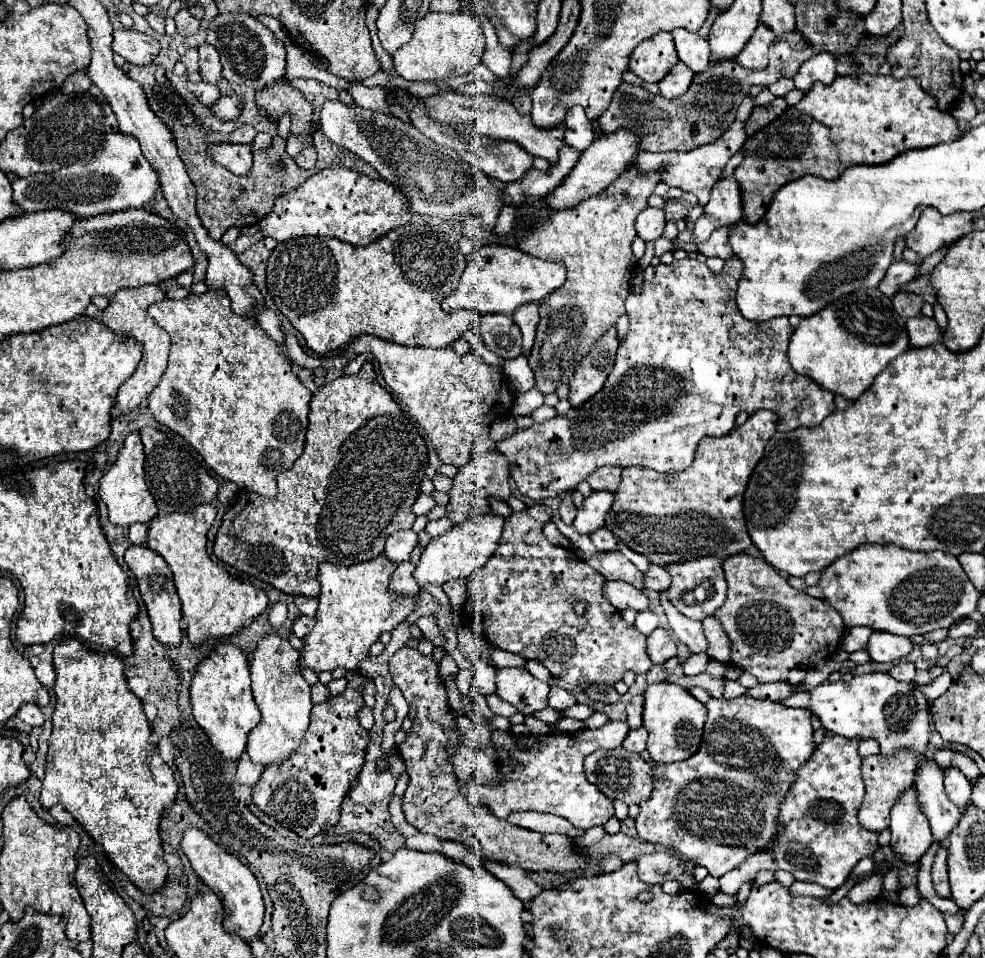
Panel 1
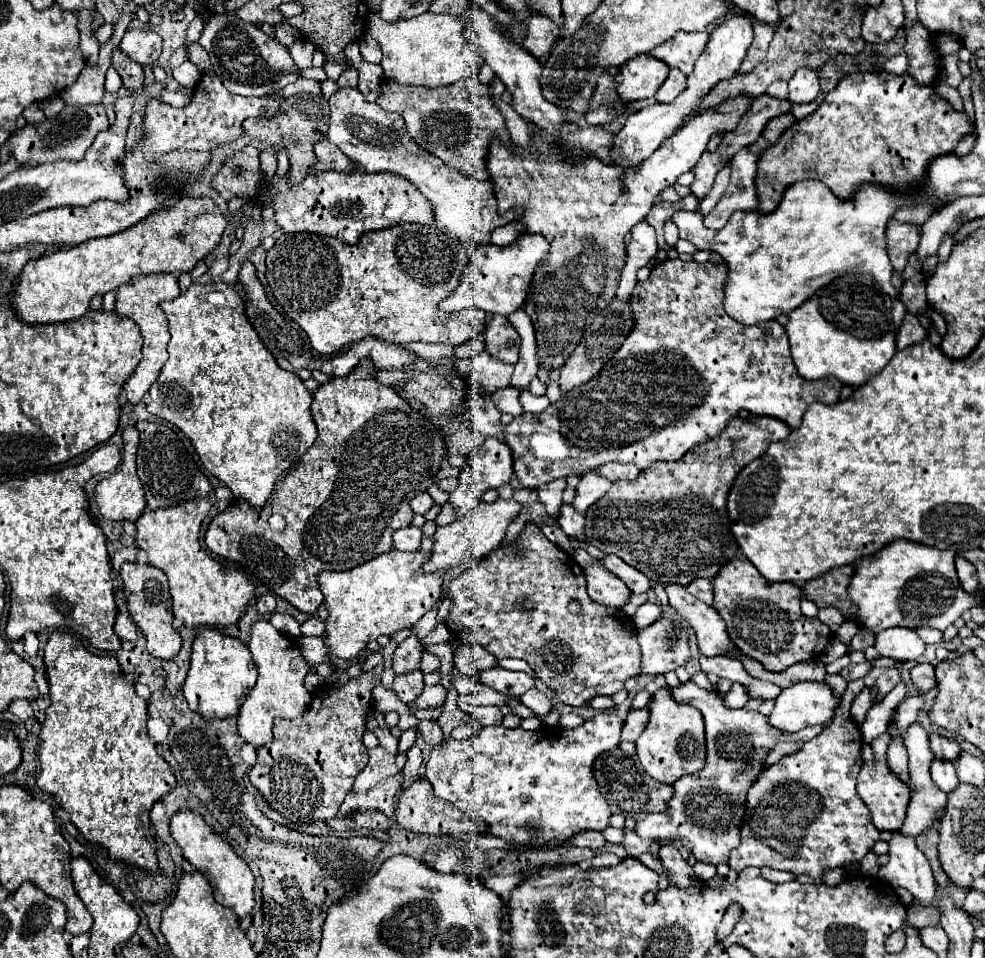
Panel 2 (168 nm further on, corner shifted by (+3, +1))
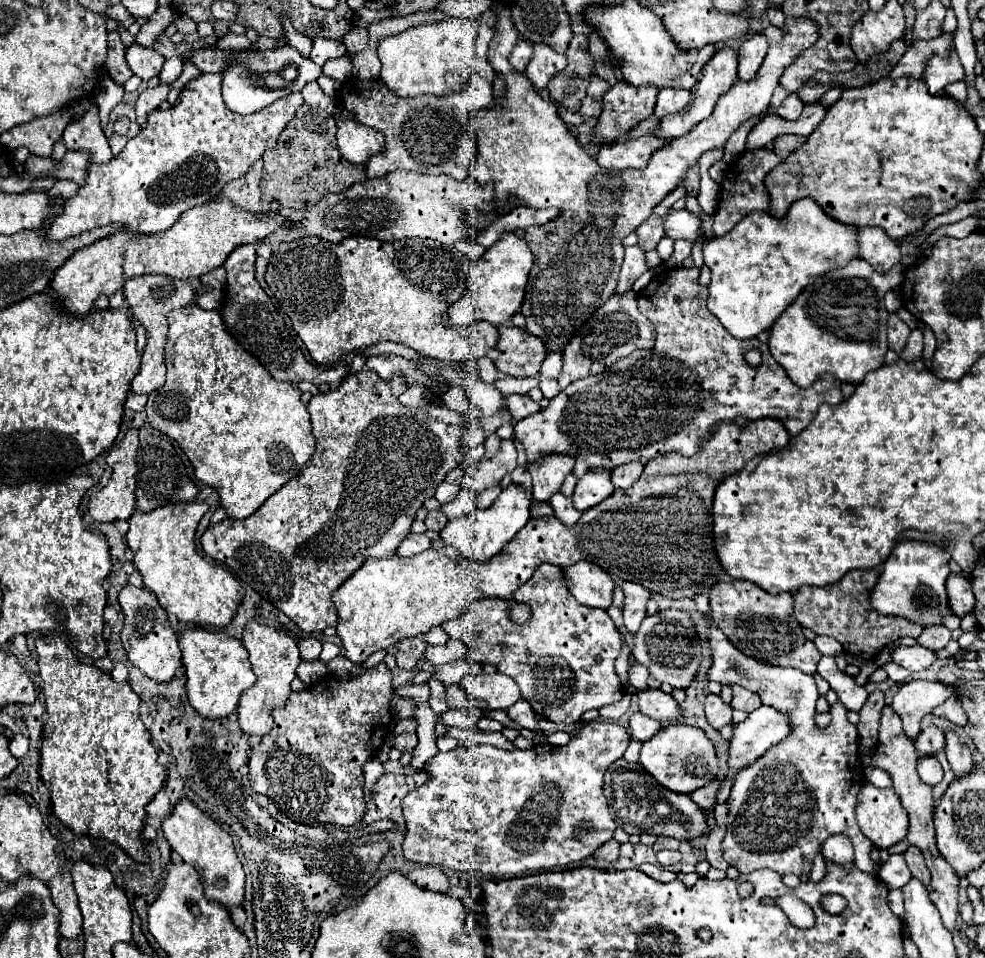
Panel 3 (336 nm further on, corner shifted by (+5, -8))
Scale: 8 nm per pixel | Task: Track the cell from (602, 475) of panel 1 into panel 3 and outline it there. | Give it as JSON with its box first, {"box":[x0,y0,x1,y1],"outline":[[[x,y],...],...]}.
{"box":[613,462,643,488],"outline":[[[627,462],[623,466],[617,466],[613,470],[613,486],[615,488],[631,488],[639,480],[641,472],[643,472],[641,462]]]}

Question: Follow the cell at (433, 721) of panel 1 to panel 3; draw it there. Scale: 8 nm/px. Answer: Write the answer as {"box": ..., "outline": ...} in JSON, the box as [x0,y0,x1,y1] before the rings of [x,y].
{"box":[395,636,427,670],"outline":[[[415,636],[415,638],[405,638],[403,642],[399,642],[397,648],[399,648],[399,652],[395,654],[397,666],[403,670],[413,670],[417,660],[423,656],[427,648],[427,642],[421,636]]]}

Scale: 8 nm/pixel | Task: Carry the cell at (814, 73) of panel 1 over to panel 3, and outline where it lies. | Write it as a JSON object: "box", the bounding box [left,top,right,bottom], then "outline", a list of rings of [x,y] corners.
{"box":[775,94,803,120],"outline":[[[791,94],[787,100],[783,100],[783,104],[775,110],[775,114],[783,120],[797,120],[803,112],[803,102],[797,94]]]}

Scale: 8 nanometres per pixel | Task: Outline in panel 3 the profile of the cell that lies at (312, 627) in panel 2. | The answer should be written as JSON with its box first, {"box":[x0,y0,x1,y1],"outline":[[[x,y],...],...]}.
{"box":[297,636,321,662],"outline":[[[305,636],[297,642],[299,650],[301,650],[301,660],[305,662],[313,662],[313,660],[319,660],[319,654],[321,654],[321,642],[313,636]]]}

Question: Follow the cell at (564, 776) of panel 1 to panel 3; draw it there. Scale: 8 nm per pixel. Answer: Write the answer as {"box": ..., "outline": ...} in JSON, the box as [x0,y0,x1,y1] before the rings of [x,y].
{"box":[403,720,629,876],"outline":[[[595,720],[589,722],[581,728],[581,732],[569,740],[569,744],[565,746],[535,746],[531,750],[501,750],[489,744],[483,746],[475,746],[475,748],[467,748],[467,746],[457,746],[455,750],[449,752],[437,752],[433,758],[429,758],[425,762],[425,772],[429,776],[429,780],[421,786],[415,788],[413,792],[409,792],[403,798],[403,816],[407,820],[407,834],[405,834],[405,842],[403,842],[403,856],[409,862],[415,864],[429,864],[429,866],[443,866],[443,868],[451,868],[451,870],[459,870],[459,872],[481,872],[485,876],[505,876],[505,874],[519,874],[523,870],[551,870],[553,866],[567,866],[571,862],[581,862],[589,856],[593,856],[593,852],[603,846],[605,842],[609,842],[613,838],[613,832],[617,828],[617,824],[613,822],[611,814],[609,814],[609,806],[607,806],[607,798],[603,796],[603,774],[605,770],[619,760],[627,746],[629,746],[629,734],[623,726],[619,726],[617,722],[605,722],[605,720]]]}

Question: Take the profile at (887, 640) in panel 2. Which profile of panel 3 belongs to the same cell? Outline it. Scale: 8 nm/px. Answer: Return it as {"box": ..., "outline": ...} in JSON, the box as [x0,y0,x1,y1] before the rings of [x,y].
{"box":[893,644,935,672],"outline":[[[919,644],[899,646],[893,652],[893,662],[907,668],[907,670],[911,670],[911,672],[917,672],[917,670],[929,668],[935,662],[935,652],[929,650],[929,648],[919,646]]]}

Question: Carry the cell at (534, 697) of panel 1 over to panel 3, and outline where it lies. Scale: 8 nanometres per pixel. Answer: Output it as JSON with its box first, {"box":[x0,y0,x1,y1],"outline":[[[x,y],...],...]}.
{"box":[459,672,521,710],"outline":[[[471,672],[459,682],[459,686],[467,694],[467,698],[483,700],[491,710],[507,710],[521,698],[519,686],[501,672],[495,674]]]}

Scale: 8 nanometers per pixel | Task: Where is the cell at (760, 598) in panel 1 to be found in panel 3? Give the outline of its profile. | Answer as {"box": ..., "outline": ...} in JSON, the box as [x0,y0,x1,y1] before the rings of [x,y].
{"box":[709,580,821,674],"outline":[[[729,580],[717,582],[709,592],[711,620],[731,644],[743,654],[773,666],[791,666],[805,674],[815,674],[821,660],[821,652],[803,636],[803,628],[795,622],[793,616],[793,596],[781,592],[777,596],[767,594],[759,586],[747,580]]]}

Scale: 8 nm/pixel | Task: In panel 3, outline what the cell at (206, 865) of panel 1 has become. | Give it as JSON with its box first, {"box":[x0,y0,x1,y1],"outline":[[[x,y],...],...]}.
{"box":[163,796,245,908],"outline":[[[183,796],[171,810],[169,818],[163,820],[163,834],[171,844],[171,848],[199,872],[199,878],[205,888],[205,896],[209,900],[217,900],[225,908],[239,906],[243,902],[245,872],[237,858],[233,838],[213,818],[209,818],[197,804],[193,804],[189,798]]]}

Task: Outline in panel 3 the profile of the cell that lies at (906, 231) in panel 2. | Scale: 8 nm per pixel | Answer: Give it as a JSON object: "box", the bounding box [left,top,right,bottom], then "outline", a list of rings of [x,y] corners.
{"box":[859,226,901,272],"outline":[[[879,226],[859,228],[859,258],[867,260],[877,272],[887,272],[901,262],[901,252],[895,240],[891,240]]]}

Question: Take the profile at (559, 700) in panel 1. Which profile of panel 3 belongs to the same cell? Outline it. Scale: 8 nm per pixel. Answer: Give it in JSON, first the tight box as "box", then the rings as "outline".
{"box":[507,700,537,732],"outline":[[[519,700],[519,702],[515,702],[513,706],[509,706],[507,708],[507,716],[513,720],[513,722],[517,722],[517,724],[521,724],[523,728],[529,728],[529,730],[533,730],[533,732],[537,732],[537,714],[533,712],[533,708],[527,704],[527,702],[523,702],[523,700]]]}

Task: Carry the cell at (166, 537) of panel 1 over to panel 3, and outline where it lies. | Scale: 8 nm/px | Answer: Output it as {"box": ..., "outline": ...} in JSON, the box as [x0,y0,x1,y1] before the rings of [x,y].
{"box":[127,500,243,628],"outline":[[[197,500],[159,506],[151,512],[135,510],[129,518],[127,544],[145,588],[157,596],[159,604],[169,614],[183,624],[223,628],[231,622],[243,598],[243,586],[225,568],[217,568],[217,564],[205,560],[197,552],[195,530],[207,510],[209,504]]]}

